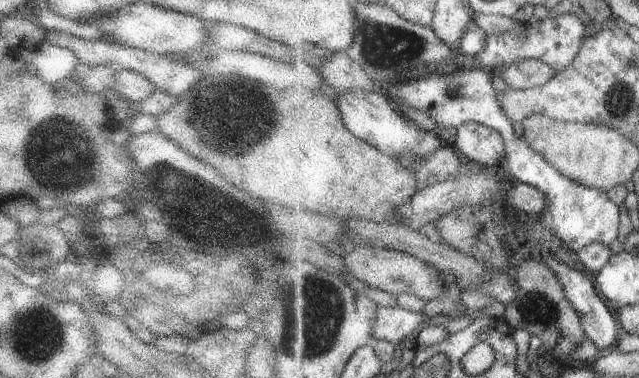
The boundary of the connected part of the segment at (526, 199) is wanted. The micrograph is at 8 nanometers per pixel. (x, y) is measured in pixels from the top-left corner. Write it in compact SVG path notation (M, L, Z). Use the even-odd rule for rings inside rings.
M517 181L507 193L505 204L528 215L542 216L550 208L550 198L531 183Z

